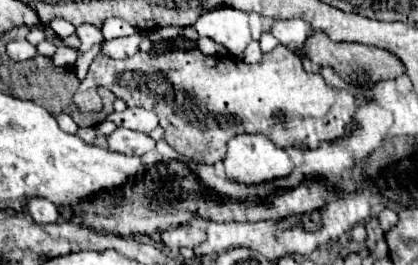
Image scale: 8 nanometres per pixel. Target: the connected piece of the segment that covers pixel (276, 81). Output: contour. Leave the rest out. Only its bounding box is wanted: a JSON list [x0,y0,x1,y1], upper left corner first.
[74,45,366,163]

